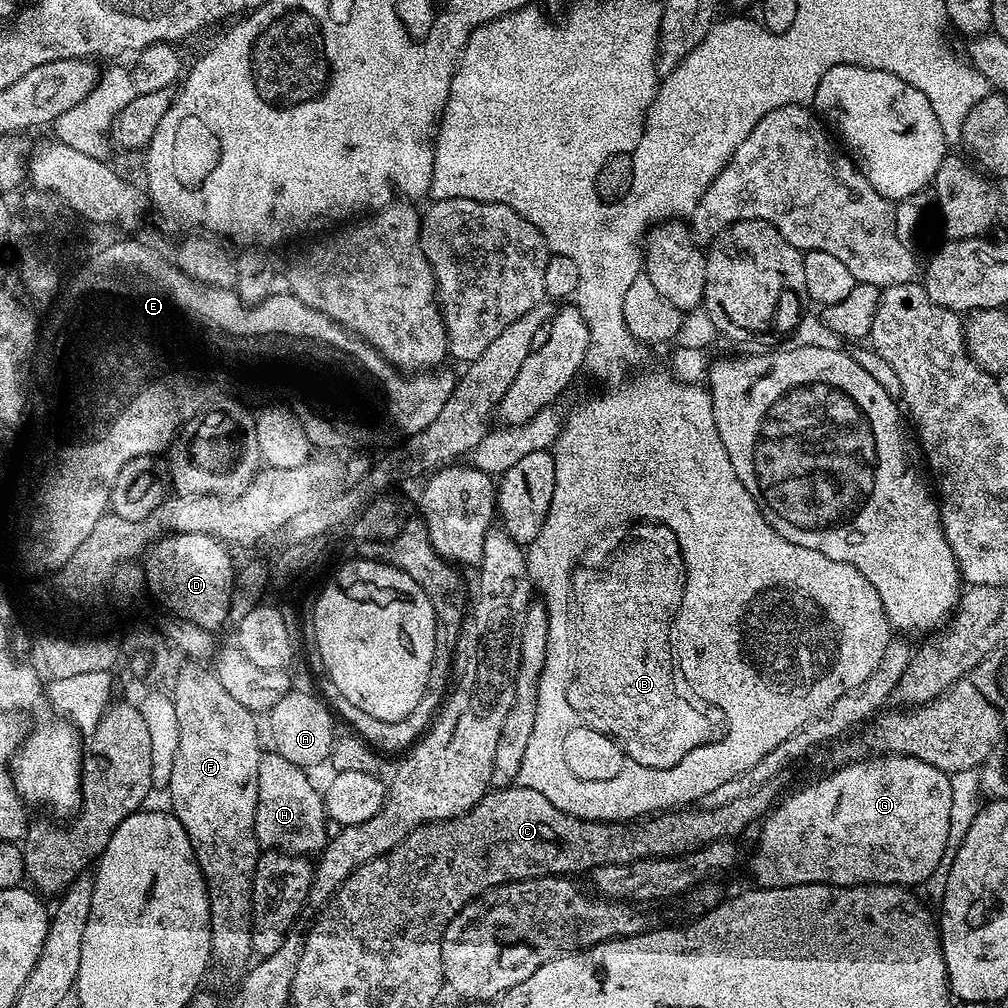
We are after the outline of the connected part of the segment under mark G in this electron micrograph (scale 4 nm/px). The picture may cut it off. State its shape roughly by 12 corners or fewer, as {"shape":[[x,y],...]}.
{"shape":[[876,754],[781,799],[762,888],[922,886],[950,782]]}

